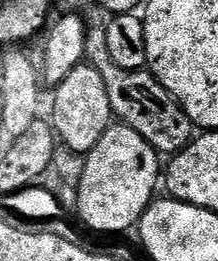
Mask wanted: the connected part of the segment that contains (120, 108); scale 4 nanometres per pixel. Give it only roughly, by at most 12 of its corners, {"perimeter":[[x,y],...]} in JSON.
{"perimeter":[[105,22],[87,26],[85,62],[113,118],[159,156],[195,138],[194,122],[154,75],[120,69]]}

